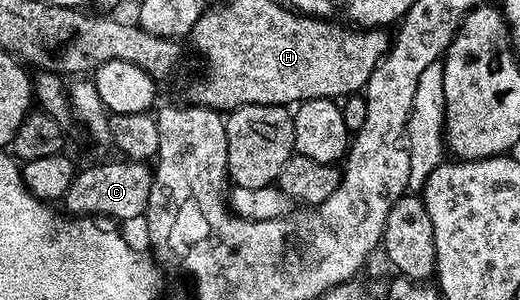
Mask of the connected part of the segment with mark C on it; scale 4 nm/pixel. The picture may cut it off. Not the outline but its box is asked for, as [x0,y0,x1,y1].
[63,160,153,223]

